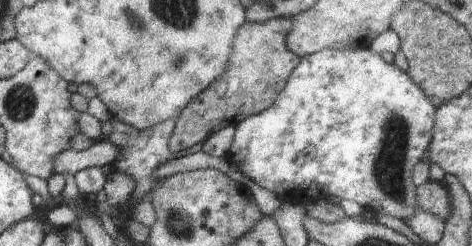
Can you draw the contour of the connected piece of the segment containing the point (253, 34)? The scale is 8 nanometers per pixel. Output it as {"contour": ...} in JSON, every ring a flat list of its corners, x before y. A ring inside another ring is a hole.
{"contour":[[272,17,264,23,245,22,234,37,232,53,227,69,207,90,194,97,180,116,170,137,170,151,186,151,197,143,209,139,214,133,227,126,236,127,244,117,268,110,278,93,286,86,300,58,286,46,286,37,293,23,286,17]]}

